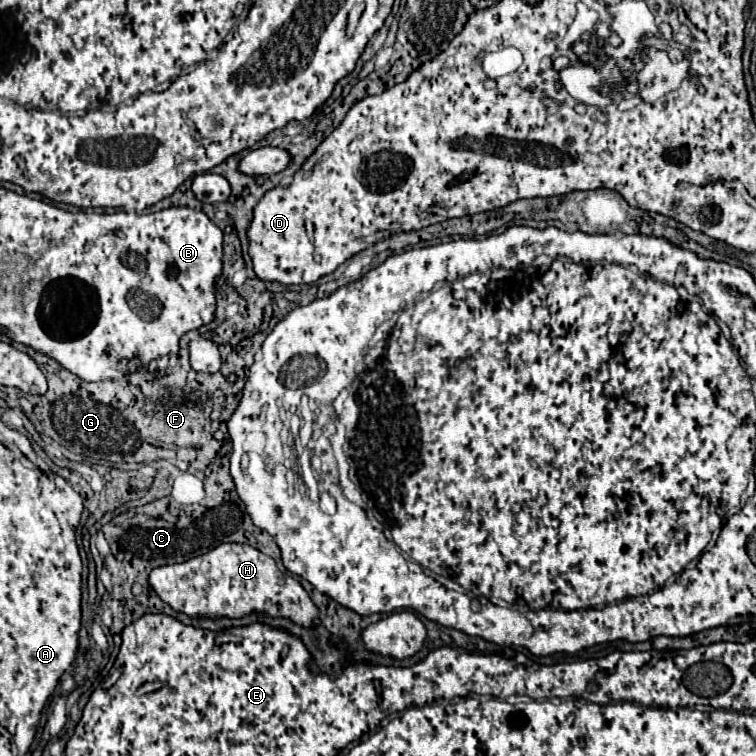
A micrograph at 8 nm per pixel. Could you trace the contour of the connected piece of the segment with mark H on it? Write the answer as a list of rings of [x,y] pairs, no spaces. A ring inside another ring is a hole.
[[[221,544],[201,556],[185,560],[181,564],[153,568],[149,574],[149,586],[165,604],[169,604],[173,610],[183,612],[191,618],[195,618],[195,616],[211,618],[211,620],[215,620],[215,618],[243,618],[251,612],[263,612],[263,614],[267,612],[273,618],[289,618],[297,626],[303,626],[303,628],[311,628],[319,620],[319,610],[311,602],[311,598],[307,596],[303,586],[291,574],[281,572],[271,556],[267,556],[247,544]]]

